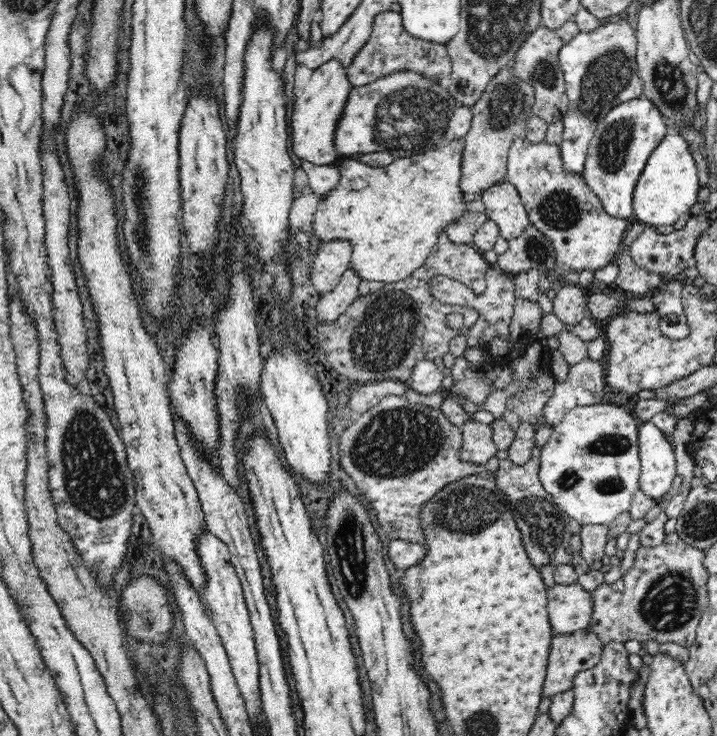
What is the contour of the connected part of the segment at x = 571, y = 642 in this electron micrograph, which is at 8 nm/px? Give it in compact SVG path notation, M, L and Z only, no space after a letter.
M589 628L572 634L554 634L546 665L546 678L541 696L554 696L570 690L573 678L600 662L603 644Z

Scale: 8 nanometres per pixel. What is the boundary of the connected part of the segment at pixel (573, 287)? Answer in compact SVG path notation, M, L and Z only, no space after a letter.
M575 282L565 284L556 291L553 299L554 316L568 326L576 326L588 316L587 297L582 287Z

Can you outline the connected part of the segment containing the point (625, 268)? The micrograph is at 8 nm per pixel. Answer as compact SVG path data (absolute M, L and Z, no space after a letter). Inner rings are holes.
M633 221L631 226L628 226L626 229L622 244L614 259L615 264L619 268L618 276L615 279L615 286L618 289L632 292L633 294L650 296L661 287L666 278L658 273L652 273L642 267L638 267L633 262L629 249L630 244L638 238L645 227L645 224Z

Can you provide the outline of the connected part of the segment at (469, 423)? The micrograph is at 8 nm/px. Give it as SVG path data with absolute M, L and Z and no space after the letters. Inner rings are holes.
M468 419L462 426L463 441L460 459L472 464L486 464L496 458L497 446L492 438L490 424Z

